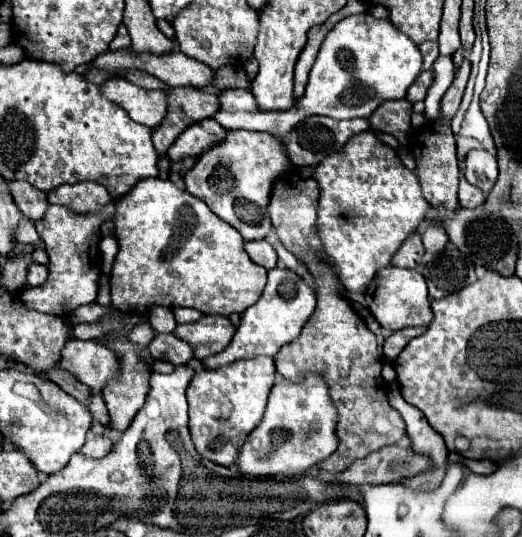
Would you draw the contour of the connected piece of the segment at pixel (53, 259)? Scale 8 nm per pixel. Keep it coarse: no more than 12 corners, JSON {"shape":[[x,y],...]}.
{"shape":[[50,205],[36,231],[48,279],[24,287],[34,311],[70,317],[98,295],[90,243],[112,219]]}

